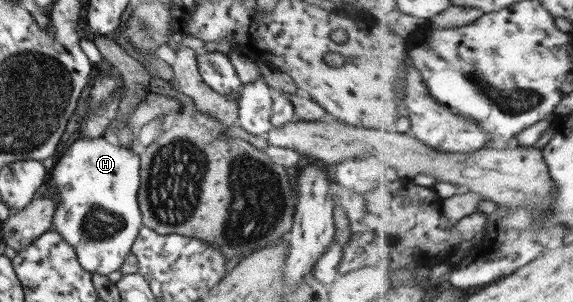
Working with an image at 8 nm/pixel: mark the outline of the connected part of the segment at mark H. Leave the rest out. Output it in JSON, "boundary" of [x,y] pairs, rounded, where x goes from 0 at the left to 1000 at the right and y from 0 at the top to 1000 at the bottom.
{"boundary":[[[140,450],[91,550],[89,586],[89,613],[101,639],[101,662],[94,672],[87,758],[126,818],[140,887],[152,904],[185,914],[204,897],[229,831],[229,811],[250,748],[239,672],[243,507],[213,490],[190,457]]]}

